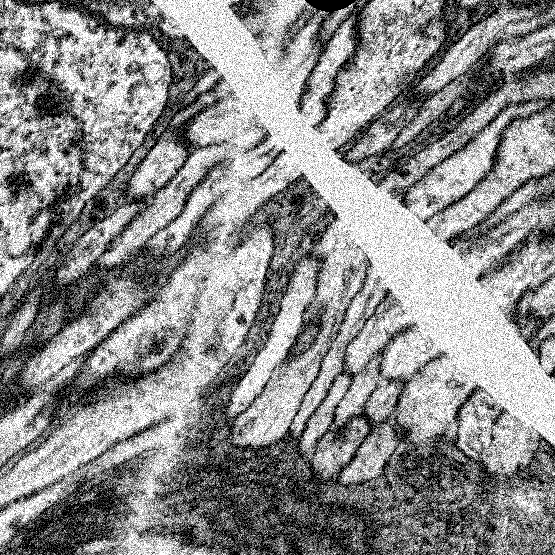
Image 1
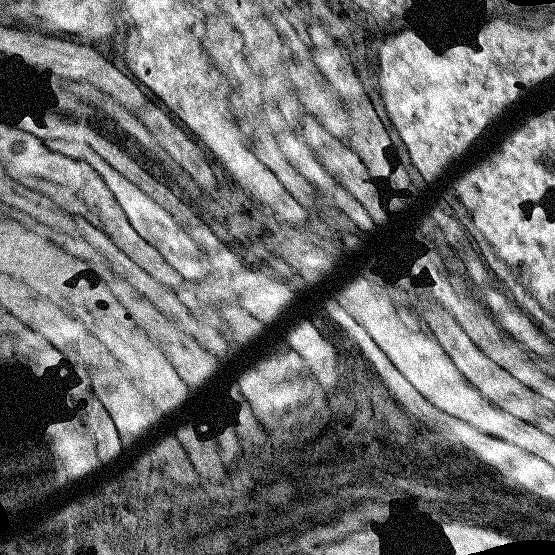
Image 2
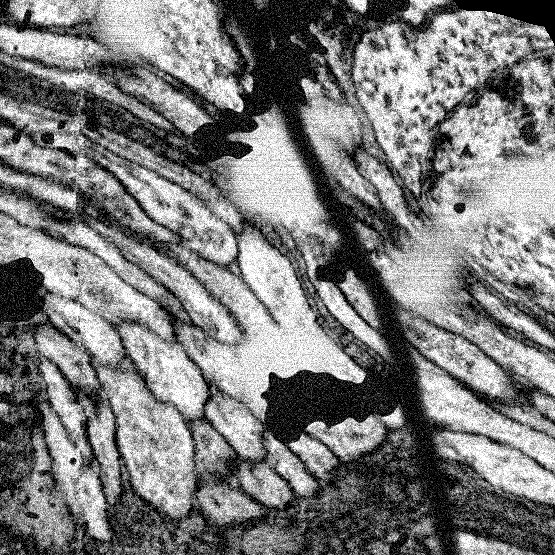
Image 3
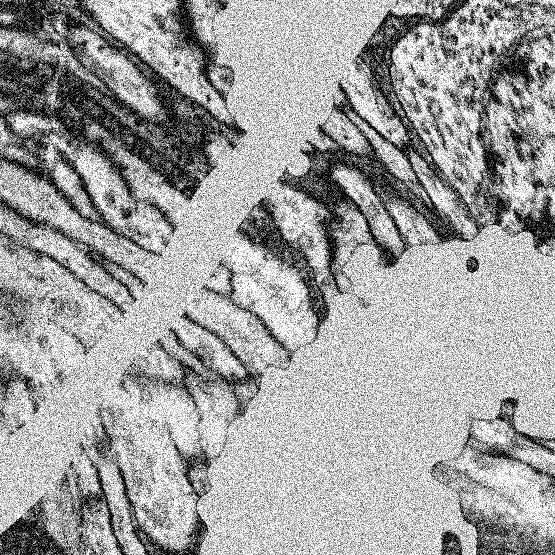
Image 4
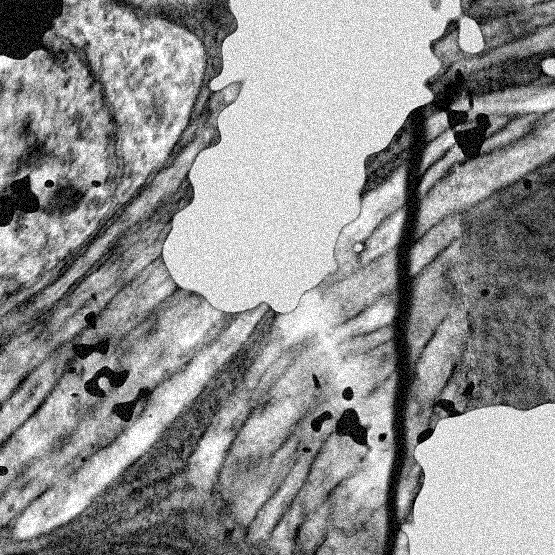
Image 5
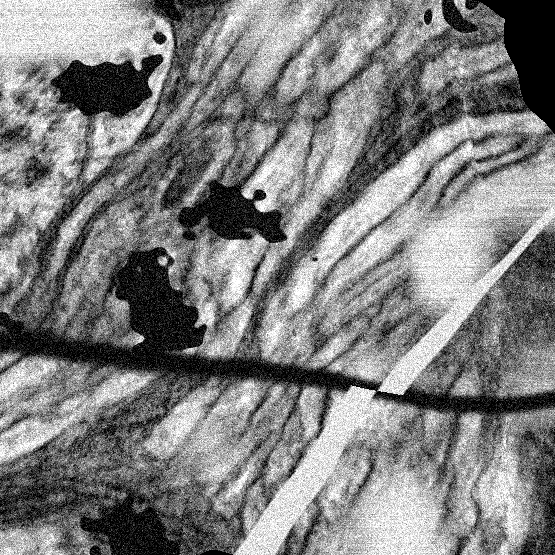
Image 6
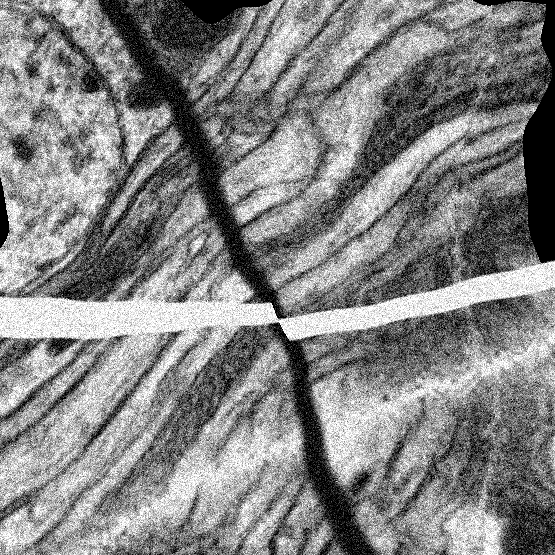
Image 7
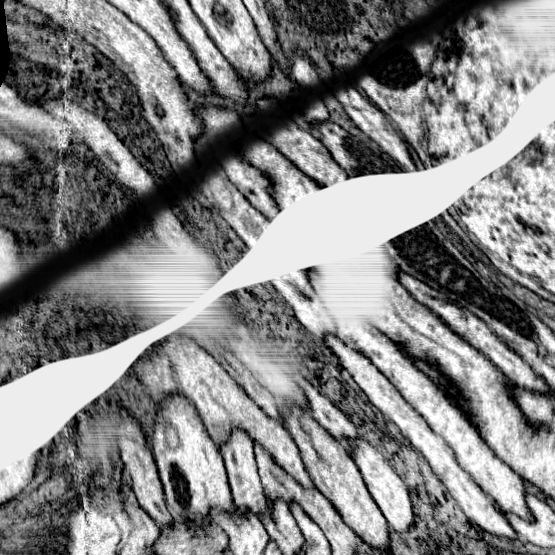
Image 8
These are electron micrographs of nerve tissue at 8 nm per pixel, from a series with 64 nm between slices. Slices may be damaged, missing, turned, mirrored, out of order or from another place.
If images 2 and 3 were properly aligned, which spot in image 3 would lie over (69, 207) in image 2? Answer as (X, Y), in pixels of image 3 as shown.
(63, 200)

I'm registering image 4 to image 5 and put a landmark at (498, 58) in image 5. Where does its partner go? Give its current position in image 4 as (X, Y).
(25, 48)

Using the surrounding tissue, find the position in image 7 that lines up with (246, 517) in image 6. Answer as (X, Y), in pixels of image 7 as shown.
(279, 547)

